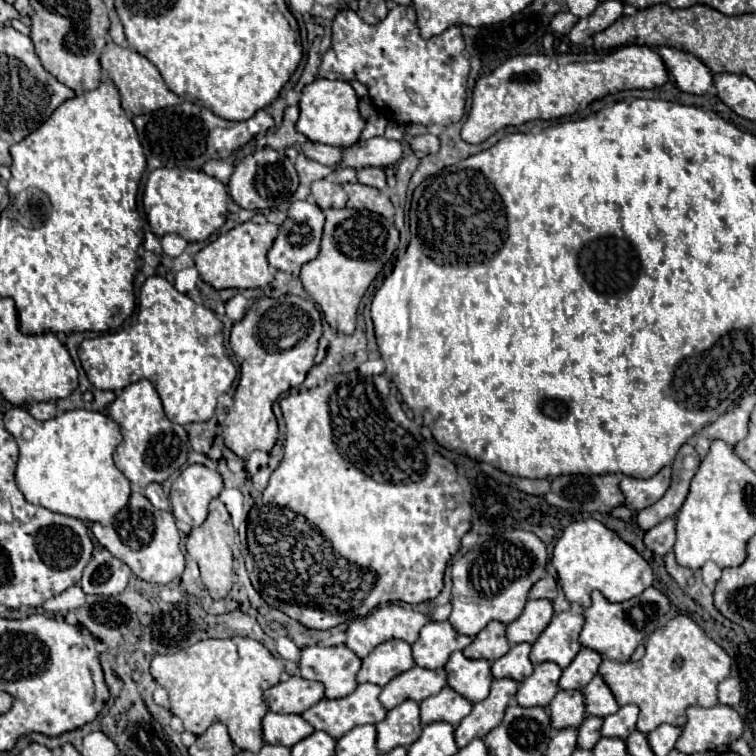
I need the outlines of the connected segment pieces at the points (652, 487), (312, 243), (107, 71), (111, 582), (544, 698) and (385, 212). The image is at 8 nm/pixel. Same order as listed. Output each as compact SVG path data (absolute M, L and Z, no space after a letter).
M670 466L662 468L656 476L648 480L638 480L630 476L624 476L620 480L620 490L624 494L624 506L634 512L640 512L652 506L654 502L658 502L668 490L668 486L670 486Z
M298 200L288 208L288 218L278 230L278 236L274 244L268 250L268 264L288 272L296 274L302 264L314 260L320 250L320 236L322 236L322 226L324 226L324 212L312 202L312 200Z
M114 42L106 44L104 52L102 52L102 58L100 58L100 64L102 64L102 72L104 76L116 84L116 88L120 90L120 100L122 100L122 108L134 116L138 114L150 114L154 110L160 110L160 108L166 108L166 106L174 106L174 104L180 104L182 98L176 96L174 92L170 92L158 72L158 68L146 60L144 56L140 56L136 50L130 50L130 48L122 48L122 46L116 46Z
M100 548L94 552L92 560L84 568L84 576L80 580L80 588L86 594L96 596L114 596L120 594L128 580L132 570L118 558L114 558L108 550Z
M542 662L542 664L534 666L532 676L520 684L516 702L524 708L548 706L558 692L560 674L562 674L562 670L554 662Z
M360 182L344 184L342 188L348 194L348 208L356 208L356 210L366 208L366 210L372 210L372 212L384 216L384 218L394 216L394 206L386 192L376 190L372 186L364 186Z

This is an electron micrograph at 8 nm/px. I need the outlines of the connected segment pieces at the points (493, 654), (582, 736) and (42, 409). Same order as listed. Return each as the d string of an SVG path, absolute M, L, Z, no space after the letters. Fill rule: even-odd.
M490 622L480 634L474 636L472 644L462 650L462 654L470 660L488 660L494 662L496 658L504 656L510 650L506 640L506 624Z
M586 716L584 722L578 728L578 748L592 750L594 744L600 740L600 728L602 720L596 716Z
M32 402L28 410L36 420L48 420L58 414L58 408L54 402Z

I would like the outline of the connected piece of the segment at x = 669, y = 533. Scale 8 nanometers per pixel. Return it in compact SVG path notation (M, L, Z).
M674 518L670 520L664 520L660 522L658 526L650 528L646 534L644 534L644 544L646 548L650 548L656 556L666 556L672 546L674 546L674 540L676 540L676 522Z

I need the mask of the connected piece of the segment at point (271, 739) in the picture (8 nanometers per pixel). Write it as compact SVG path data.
M268 712L262 720L262 736L266 744L282 744L290 748L312 732L314 728L298 714Z

